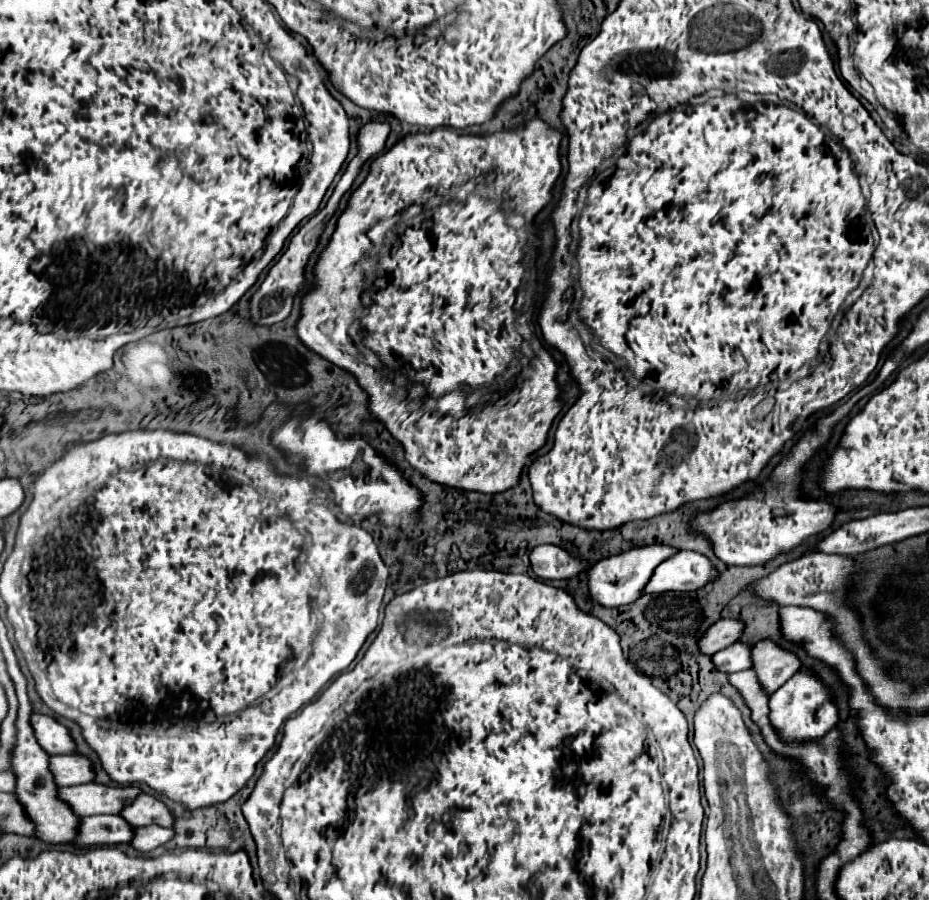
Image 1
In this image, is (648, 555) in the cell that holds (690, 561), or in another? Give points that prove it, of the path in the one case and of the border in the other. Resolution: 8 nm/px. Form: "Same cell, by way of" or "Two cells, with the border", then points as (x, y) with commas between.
Two cells, with the border (641, 596), (641, 590), (649, 582), (655, 568), (663, 560), (667, 560), (669, 556), (673, 556), (678, 551)

